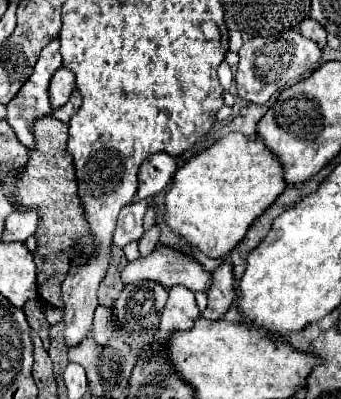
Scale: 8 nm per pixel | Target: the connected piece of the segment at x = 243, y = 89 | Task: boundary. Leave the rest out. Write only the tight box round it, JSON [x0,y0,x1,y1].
[236,31,322,105]

